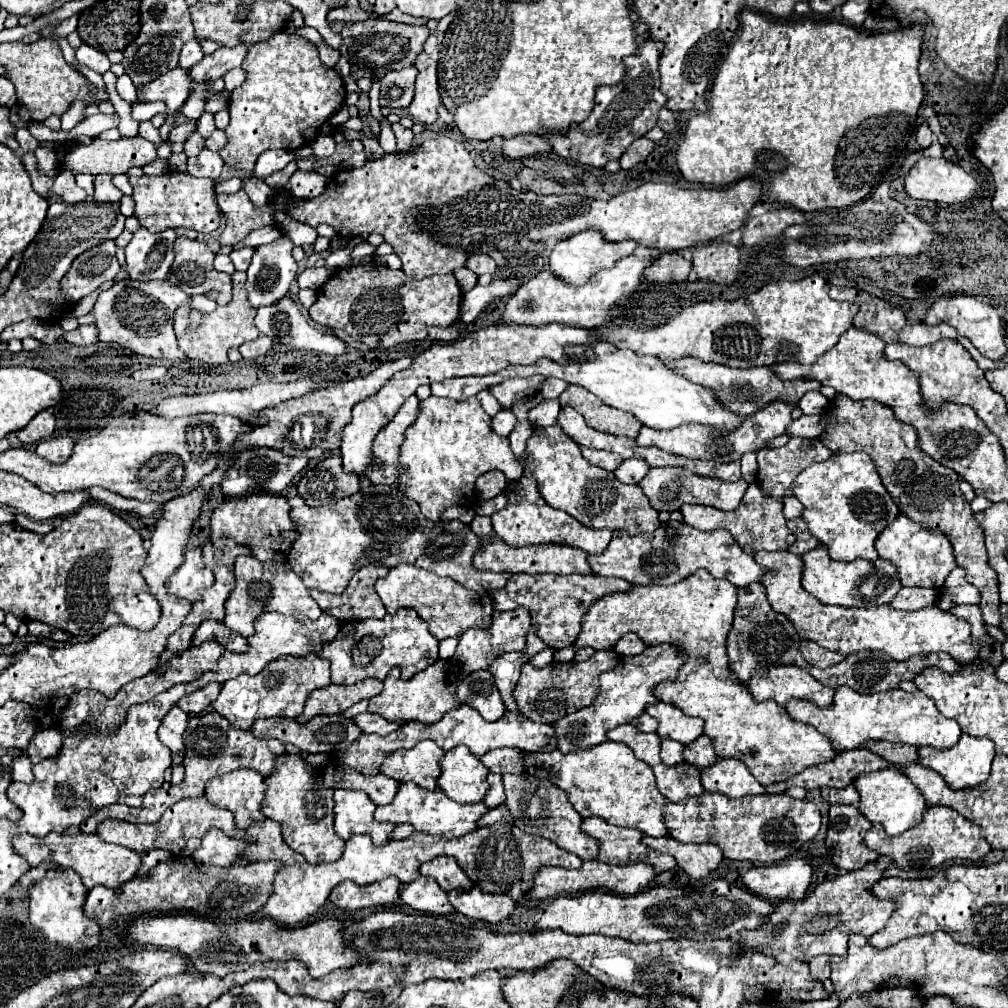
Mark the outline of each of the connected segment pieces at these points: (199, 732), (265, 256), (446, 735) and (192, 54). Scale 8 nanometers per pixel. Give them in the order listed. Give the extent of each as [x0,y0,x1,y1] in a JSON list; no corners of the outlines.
[[80,712,286,834],[248,236,296,308],[384,704,556,756],[180,40,204,70]]

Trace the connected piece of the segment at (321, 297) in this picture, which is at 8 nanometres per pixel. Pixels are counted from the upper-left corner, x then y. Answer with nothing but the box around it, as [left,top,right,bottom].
[310,264,462,348]

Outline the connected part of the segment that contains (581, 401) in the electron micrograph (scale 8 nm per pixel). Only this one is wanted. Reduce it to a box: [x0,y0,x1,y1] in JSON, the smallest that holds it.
[558,384,642,438]

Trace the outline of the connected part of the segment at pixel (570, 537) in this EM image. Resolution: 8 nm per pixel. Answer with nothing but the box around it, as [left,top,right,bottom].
[492,476,612,554]

